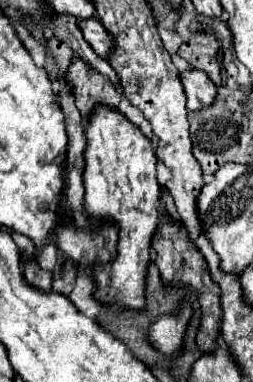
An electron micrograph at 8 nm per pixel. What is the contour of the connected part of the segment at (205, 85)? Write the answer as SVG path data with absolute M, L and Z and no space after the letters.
M198 69L184 71L180 79L186 91L188 111L200 111L204 107L210 107L216 101L218 87L212 83L212 79L204 71L198 71Z

